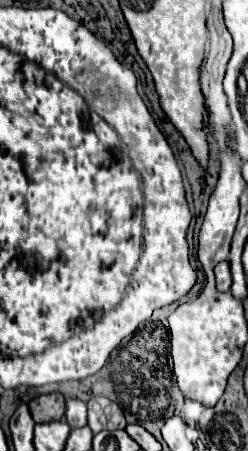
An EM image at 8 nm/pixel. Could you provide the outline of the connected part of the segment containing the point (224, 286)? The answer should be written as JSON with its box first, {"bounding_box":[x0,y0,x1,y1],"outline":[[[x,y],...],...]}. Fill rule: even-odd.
{"bounding_box":[216,262,232,292],"outline":[[[220,262],[216,268],[216,286],[220,292],[228,292],[230,290],[230,284],[232,284],[232,278],[230,278],[230,266],[228,262]]]}

